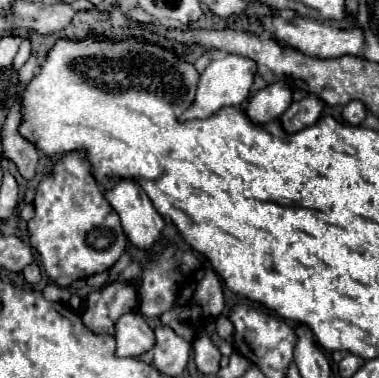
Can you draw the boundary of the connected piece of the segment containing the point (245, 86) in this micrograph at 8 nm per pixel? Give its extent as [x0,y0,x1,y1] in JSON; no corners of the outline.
[178,55,256,121]

